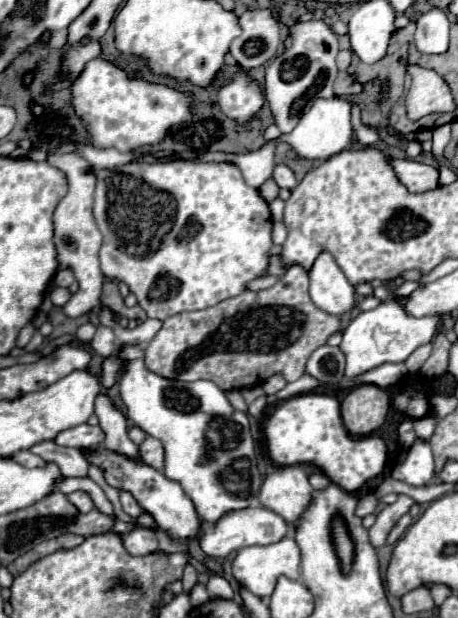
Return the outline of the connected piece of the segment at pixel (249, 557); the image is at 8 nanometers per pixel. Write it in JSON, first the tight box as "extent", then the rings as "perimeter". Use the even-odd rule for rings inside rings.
{"extent":[233,535,301,597],"perimeter":[[[287,535],[285,539],[281,539],[279,543],[267,545],[267,547],[243,547],[235,561],[233,561],[233,575],[235,579],[247,587],[253,595],[259,597],[269,597],[275,589],[275,583],[281,575],[289,577],[289,579],[301,579],[301,567],[299,567],[299,547],[295,543],[295,539],[291,535]]]}

